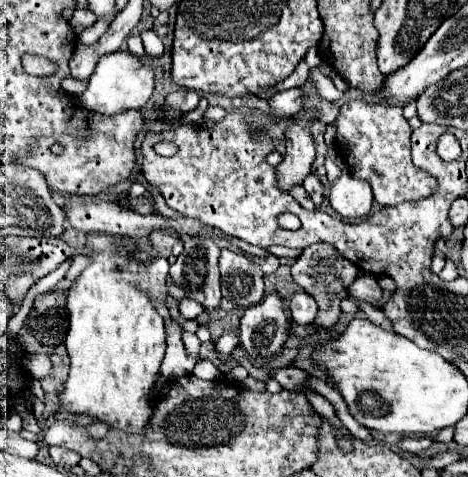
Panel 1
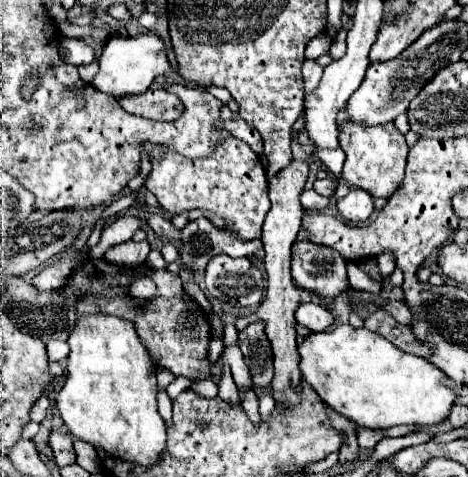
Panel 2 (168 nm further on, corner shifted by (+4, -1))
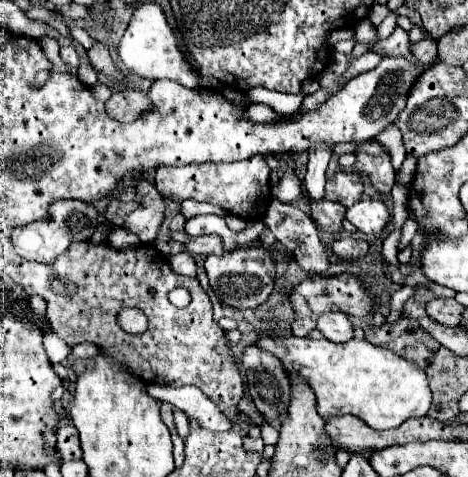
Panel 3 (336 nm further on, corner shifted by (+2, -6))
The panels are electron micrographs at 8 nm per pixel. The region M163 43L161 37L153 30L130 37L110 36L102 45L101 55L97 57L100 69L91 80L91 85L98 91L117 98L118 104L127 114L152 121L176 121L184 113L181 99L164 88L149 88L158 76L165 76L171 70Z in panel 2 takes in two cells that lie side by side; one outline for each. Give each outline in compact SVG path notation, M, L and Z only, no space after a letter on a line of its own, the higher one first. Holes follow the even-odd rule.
M153 30L130 37L110 36L102 45L101 55L97 57L100 69L91 80L91 85L114 98L145 93L158 76L165 76L171 70L163 43L161 37Z
M149 88L139 95L117 97L117 101L127 114L152 121L176 121L184 113L181 99L164 88Z

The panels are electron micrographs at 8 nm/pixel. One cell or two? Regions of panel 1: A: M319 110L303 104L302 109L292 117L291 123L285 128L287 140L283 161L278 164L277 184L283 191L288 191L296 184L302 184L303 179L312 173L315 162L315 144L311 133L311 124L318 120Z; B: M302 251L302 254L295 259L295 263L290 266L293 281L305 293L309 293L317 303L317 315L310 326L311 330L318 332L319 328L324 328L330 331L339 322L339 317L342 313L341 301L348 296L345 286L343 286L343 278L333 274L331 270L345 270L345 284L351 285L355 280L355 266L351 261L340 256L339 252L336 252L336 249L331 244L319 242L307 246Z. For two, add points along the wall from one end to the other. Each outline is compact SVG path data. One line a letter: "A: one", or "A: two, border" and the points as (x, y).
A: one
B: one

